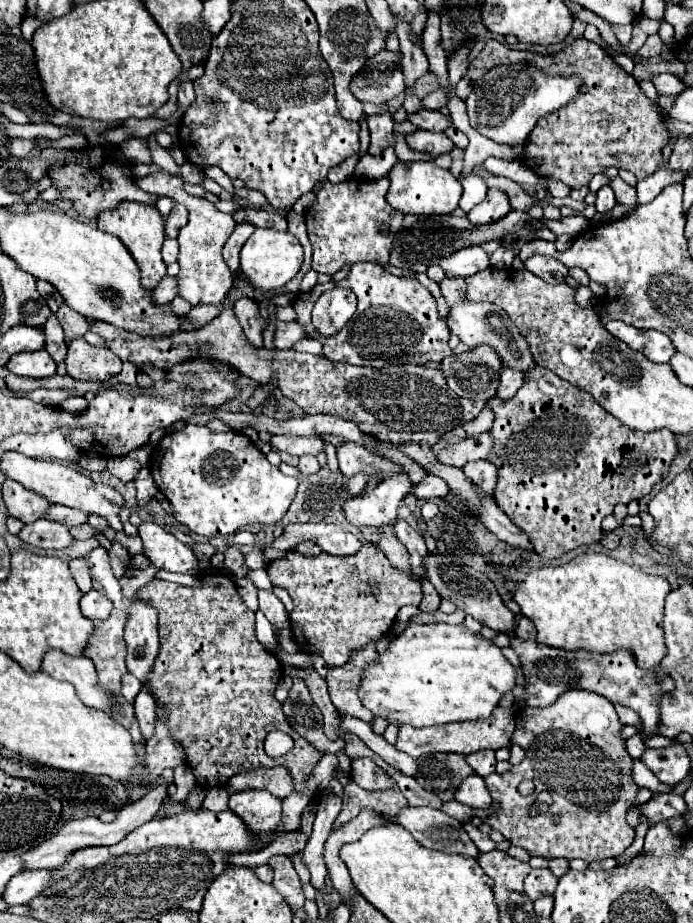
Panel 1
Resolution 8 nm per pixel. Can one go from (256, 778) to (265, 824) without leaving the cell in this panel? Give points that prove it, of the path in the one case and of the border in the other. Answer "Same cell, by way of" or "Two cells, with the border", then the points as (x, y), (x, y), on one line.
Two cells, with the border (230, 794), (247, 789), (266, 789), (269, 793), (273, 793), (275, 797), (279, 797), (282, 800)

